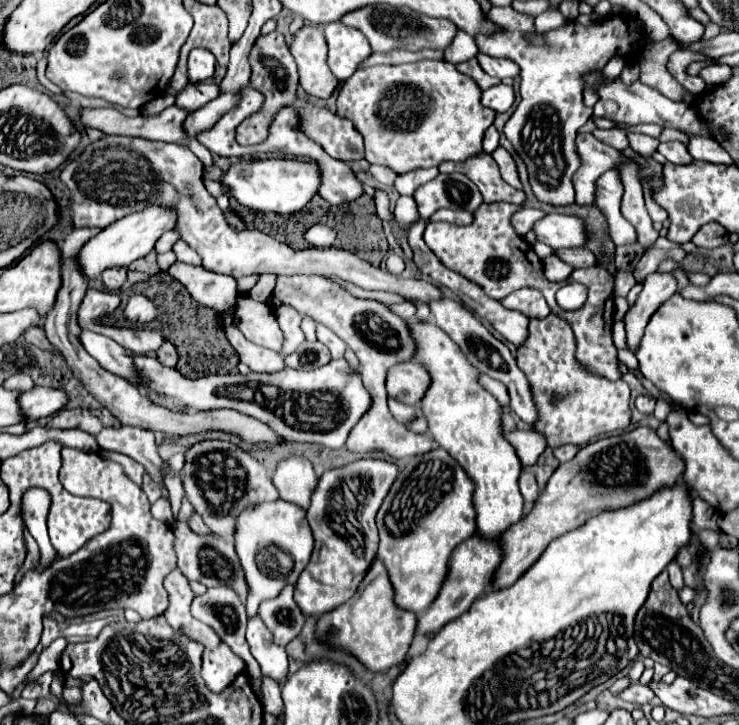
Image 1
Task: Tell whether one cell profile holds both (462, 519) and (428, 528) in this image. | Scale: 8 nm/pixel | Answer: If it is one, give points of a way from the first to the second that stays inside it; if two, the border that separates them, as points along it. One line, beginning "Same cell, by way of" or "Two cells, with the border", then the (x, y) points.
Same cell, by way of (445, 523)

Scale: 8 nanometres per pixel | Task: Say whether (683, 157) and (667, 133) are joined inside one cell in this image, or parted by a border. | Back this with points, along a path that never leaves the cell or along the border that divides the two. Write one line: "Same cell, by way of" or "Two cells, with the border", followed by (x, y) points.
Two cells, with the border (660, 143), (676, 141), (682, 142), (682, 144), (684, 144), (687, 147)

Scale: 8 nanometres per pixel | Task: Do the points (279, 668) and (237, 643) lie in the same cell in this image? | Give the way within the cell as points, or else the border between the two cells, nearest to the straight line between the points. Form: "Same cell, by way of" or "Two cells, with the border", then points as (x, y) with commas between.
Two cells, with the border (248, 618), (248, 624), (246, 625), (246, 639), (249, 643), (251, 654), (253, 655), (253, 658), (258, 662), (258, 667), (260, 667), (259, 676)

